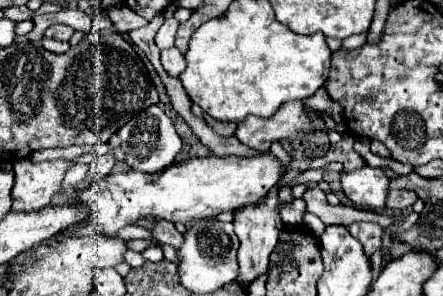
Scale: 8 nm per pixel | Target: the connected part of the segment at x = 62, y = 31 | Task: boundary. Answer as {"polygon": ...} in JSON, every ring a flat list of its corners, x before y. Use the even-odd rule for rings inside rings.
{"polygon":[[52,25,50,29,46,29,44,37,48,39,58,39,58,41,70,41,74,29,70,29,68,25]]}

